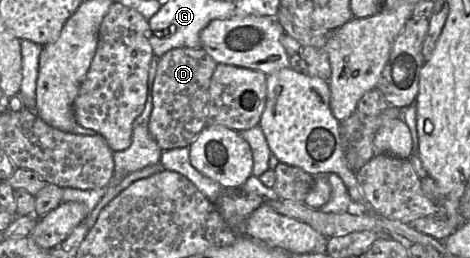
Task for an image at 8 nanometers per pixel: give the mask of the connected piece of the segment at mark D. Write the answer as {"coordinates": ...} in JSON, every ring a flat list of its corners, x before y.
{"coordinates":[[173,48,159,58,152,85,153,108,148,128,163,151,189,147,205,128,205,105,216,64,202,48]]}

